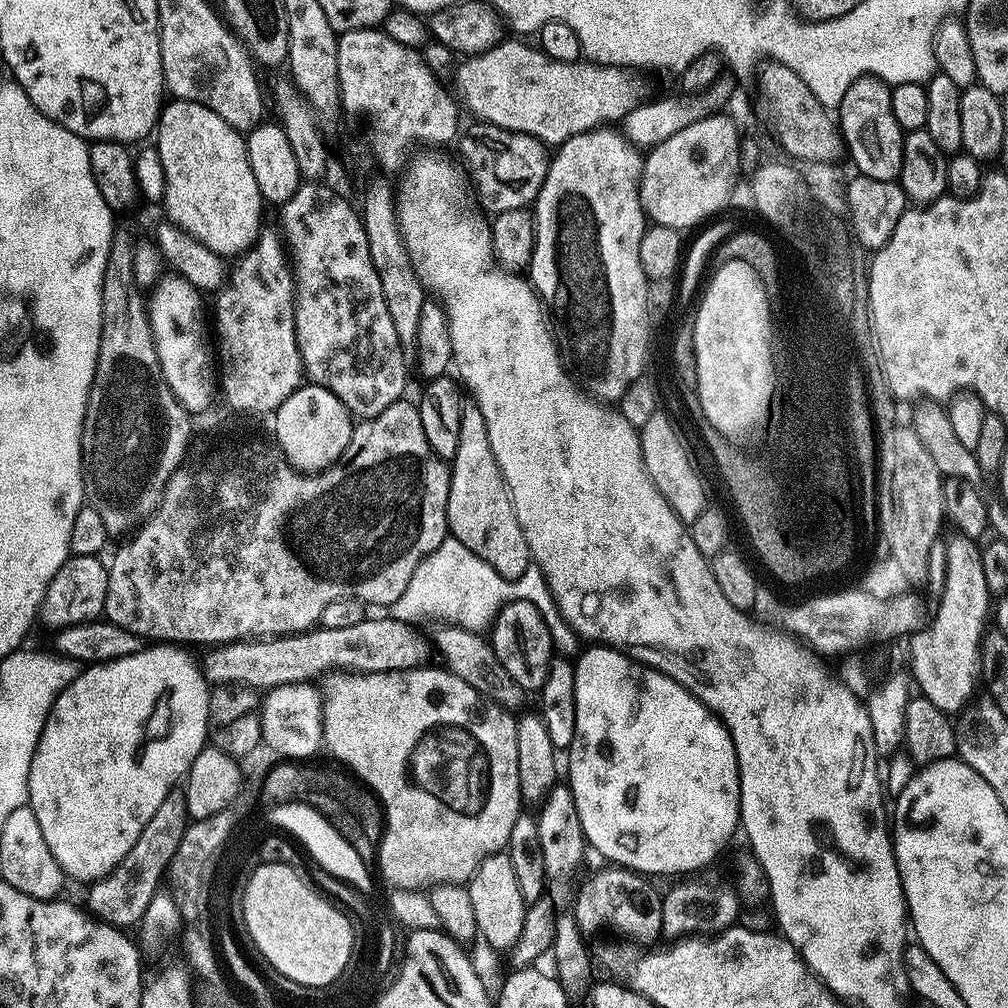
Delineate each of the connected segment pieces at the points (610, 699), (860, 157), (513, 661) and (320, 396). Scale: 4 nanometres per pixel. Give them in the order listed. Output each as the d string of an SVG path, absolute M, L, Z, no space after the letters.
M588 646L588 649L581 651L575 657L574 667L576 673L574 674L574 702L576 703L576 721L574 722L574 742L572 747L567 749L566 756L568 756L568 777L566 783L568 789L572 792L574 798L574 806L578 810L578 822L582 822L582 830L584 831L585 841L600 856L605 856L605 861L611 862L613 865L621 868L631 868L633 872L641 873L649 878L657 878L656 876L676 876L681 874L696 874L699 868L704 868L728 843L732 840L732 835L737 835L740 828L740 771L738 770L738 758L734 750L734 742L731 738L726 739L728 731L726 726L720 720L719 716L715 716L704 703L697 698L692 692L686 691L677 680L670 678L666 674L662 674L656 668L649 668L647 664L641 664L639 660L632 659L627 652L619 648L610 648L607 646Z
M877 76L858 78L846 90L838 109L838 127L844 137L847 155L856 163L855 171L861 176L879 180L899 181L904 157L905 131L894 118L894 106L890 106L892 88Z
M511 600L497 612L490 624L490 643L498 662L506 666L506 674L525 690L539 690L546 680L549 662L554 658L550 630L542 614L530 602Z
M311 382L301 383L300 387L278 406L275 443L284 457L302 472L319 472L328 468L350 446L354 427L354 417L347 406L328 388Z

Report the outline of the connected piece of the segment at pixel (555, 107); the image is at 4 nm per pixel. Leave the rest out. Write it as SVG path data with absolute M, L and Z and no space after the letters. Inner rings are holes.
M501 39L492 48L467 58L455 65L456 88L454 92L462 101L463 107L473 112L477 121L493 124L511 132L530 134L538 138L546 146L565 144L570 138L580 136L584 132L592 132L595 128L623 121L630 110L638 103L636 88L628 81L629 73L622 68L611 68L609 64L593 64L581 58L574 62L558 62L540 51L539 47L523 44L523 39Z

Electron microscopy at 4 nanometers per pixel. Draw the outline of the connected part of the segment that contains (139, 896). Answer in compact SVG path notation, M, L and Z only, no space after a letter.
M179 791L169 792L166 802L158 806L158 811L150 822L146 822L146 830L138 834L138 842L130 846L130 854L118 862L118 866L108 876L95 881L88 892L86 908L96 920L112 924L121 930L131 929L131 924L139 925L146 914L150 900L154 898L161 887L160 879L165 879L166 873L172 867L178 846L182 842L182 834L189 819L188 806Z

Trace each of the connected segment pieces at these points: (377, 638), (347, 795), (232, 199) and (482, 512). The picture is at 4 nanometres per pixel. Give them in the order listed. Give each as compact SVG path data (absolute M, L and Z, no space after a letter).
M384 614L380 616L377 620L371 620L371 618L365 618L364 620L357 622L354 626L343 627L341 629L328 629L321 626L313 627L311 630L306 632L297 632L291 636L278 636L275 638L249 638L246 640L233 640L231 644L221 644L219 646L212 646L207 649L208 652L202 659L202 671L204 674L204 679L208 681L209 685L212 686L239 686L242 688L250 688L253 690L271 690L273 688L278 688L280 686L286 686L287 684L307 684L309 682L319 681L319 676L323 672L331 673L333 670L343 670L348 674L359 674L361 672L397 672L398 670L410 670L411 668L419 668L421 666L427 665L428 660L428 648L430 652L429 643L425 640L420 640L418 633L414 632L412 626L403 620L394 620L391 615Z
M281 759L279 762L280 764L276 764L273 766L272 769L269 770L268 773L264 776L264 785L260 788L260 796L262 799L265 800L268 806L273 806L282 803L304 803L308 804L310 807L313 807L314 810L322 813L326 819L333 824L334 828L338 830L339 834L342 834L344 838L348 842L350 842L351 846L354 846L354 850L358 852L360 858L367 862L372 862L379 857L380 854L380 841L384 839L384 826L385 826L385 818L384 818L384 809L380 803L379 798L376 797L376 793L372 791L371 788L368 787L367 784L364 783L363 780L357 778L349 769L345 768L343 764L339 762L331 762L332 764L312 764L316 762L309 762L308 760L286 760Z
M172 98L160 109L154 146L162 158L162 168L166 170L166 194L162 204L168 207L167 219L222 257L236 258L246 252L262 230L260 211L266 208L266 202L260 197L254 170L250 170L245 137L230 126L226 118L218 118L210 106Z
M468 398L460 406L460 433L458 434L458 450L450 461L452 481L448 495L448 530L450 535L466 550L474 550L482 562L494 566L498 574L507 580L517 580L532 564L532 556L526 546L526 538L522 534L522 526L518 526L518 518L514 514L512 495L508 492L508 484L504 481L502 470L494 458L494 450L490 450L490 434L486 434L486 418L482 418L482 410L478 410L476 401Z

